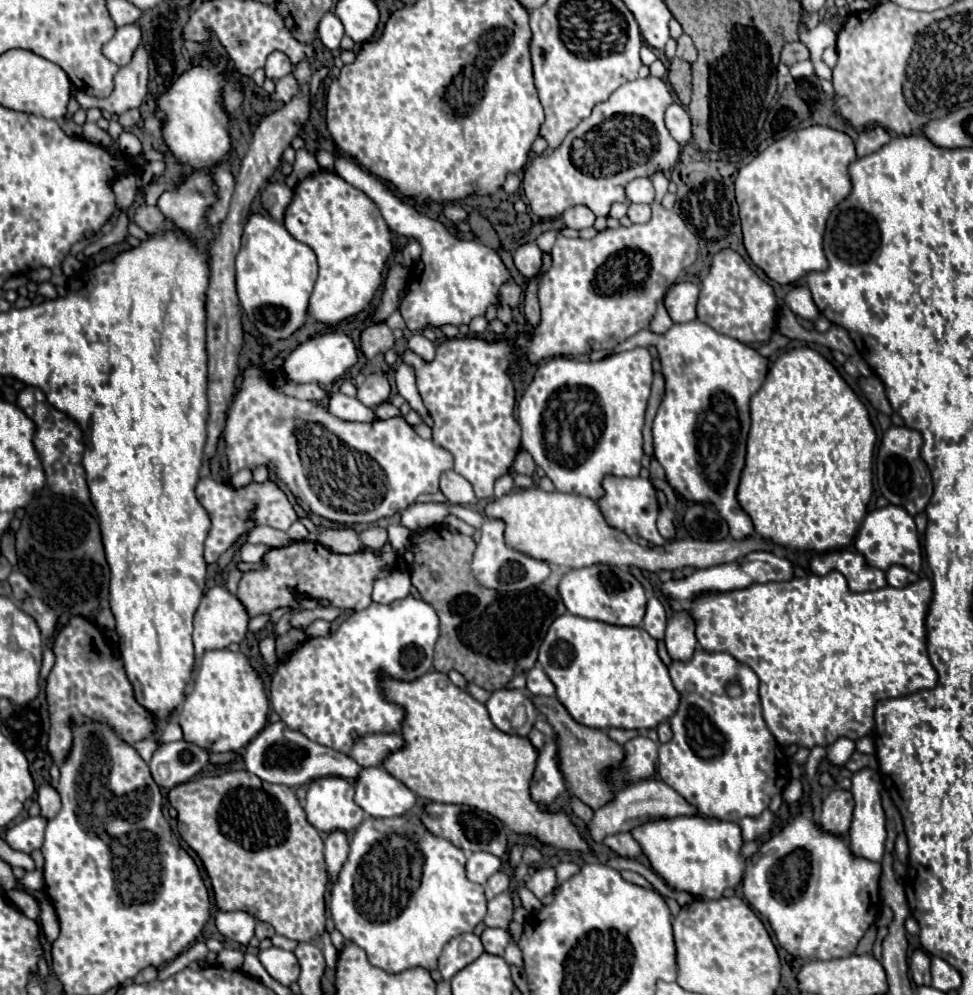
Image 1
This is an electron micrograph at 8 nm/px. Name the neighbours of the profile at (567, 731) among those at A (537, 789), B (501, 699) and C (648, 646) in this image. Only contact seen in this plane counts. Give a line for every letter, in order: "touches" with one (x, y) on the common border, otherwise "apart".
A: touches (559, 766)
B: touches (533, 704)
C: touches (574, 718)

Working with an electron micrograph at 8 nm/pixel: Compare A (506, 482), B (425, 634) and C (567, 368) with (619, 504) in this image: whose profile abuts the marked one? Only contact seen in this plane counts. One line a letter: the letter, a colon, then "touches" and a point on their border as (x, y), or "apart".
A: apart
B: apart
C: touches (612, 475)

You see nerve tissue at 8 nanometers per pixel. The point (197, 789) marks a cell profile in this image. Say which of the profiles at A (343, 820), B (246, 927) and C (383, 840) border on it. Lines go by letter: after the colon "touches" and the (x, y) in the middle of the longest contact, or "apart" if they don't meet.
A: touches (308, 820)
B: touches (242, 911)
C: touches (327, 904)

